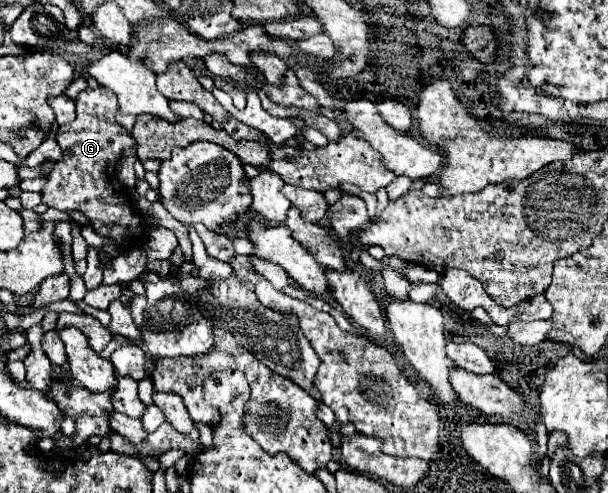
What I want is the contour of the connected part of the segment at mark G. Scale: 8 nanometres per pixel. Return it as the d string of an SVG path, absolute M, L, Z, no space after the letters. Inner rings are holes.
M99 86L95 90L87 88L75 104L77 118L61 125L56 134L59 146L69 150L69 154L65 154L49 174L49 182L43 188L43 200L47 206L63 212L81 210L91 220L93 230L101 236L109 236L117 246L127 246L127 240L131 240L131 244L139 244L145 240L145 220L141 212L135 210L133 202L125 202L125 198L131 196L115 176L117 158L123 150L135 146L133 138L115 120L119 110L117 98L111 90Z

